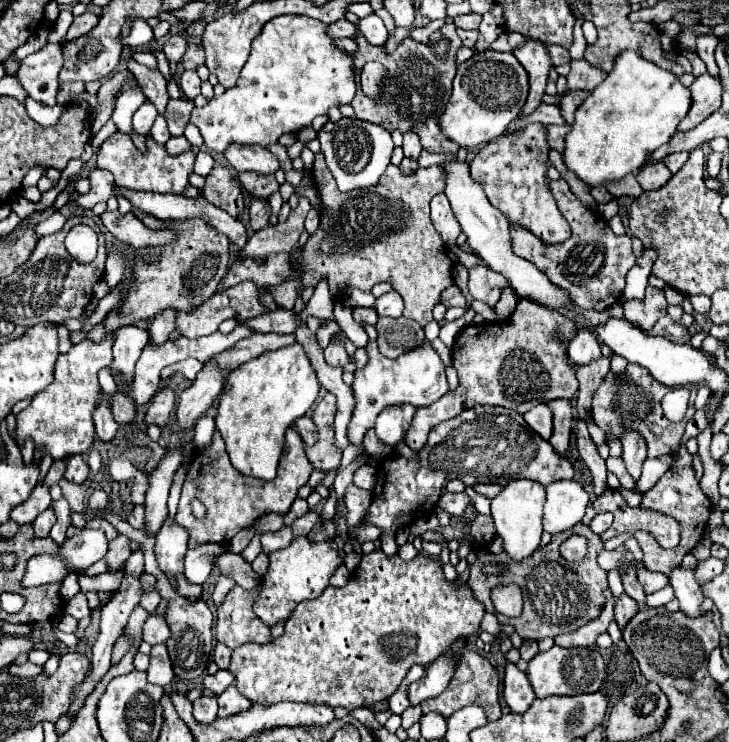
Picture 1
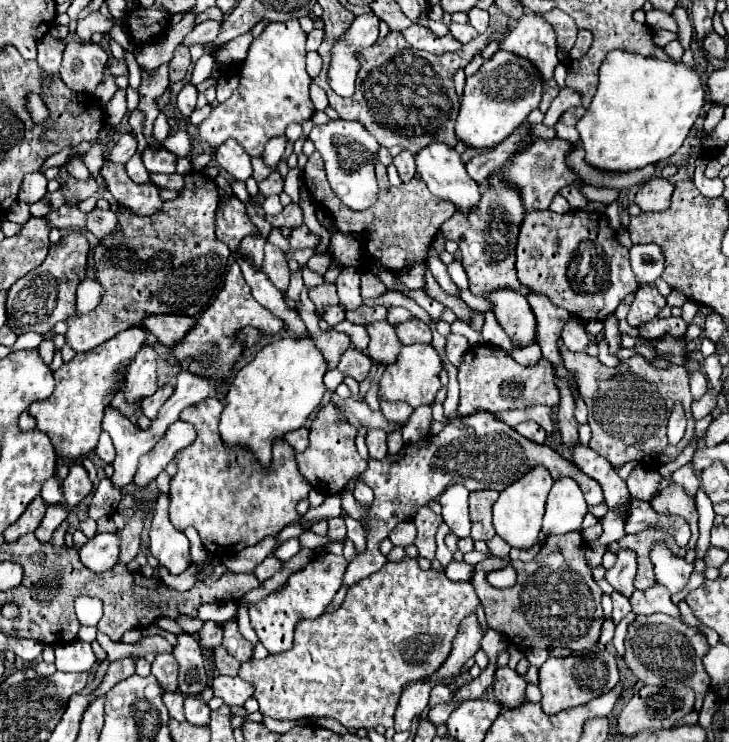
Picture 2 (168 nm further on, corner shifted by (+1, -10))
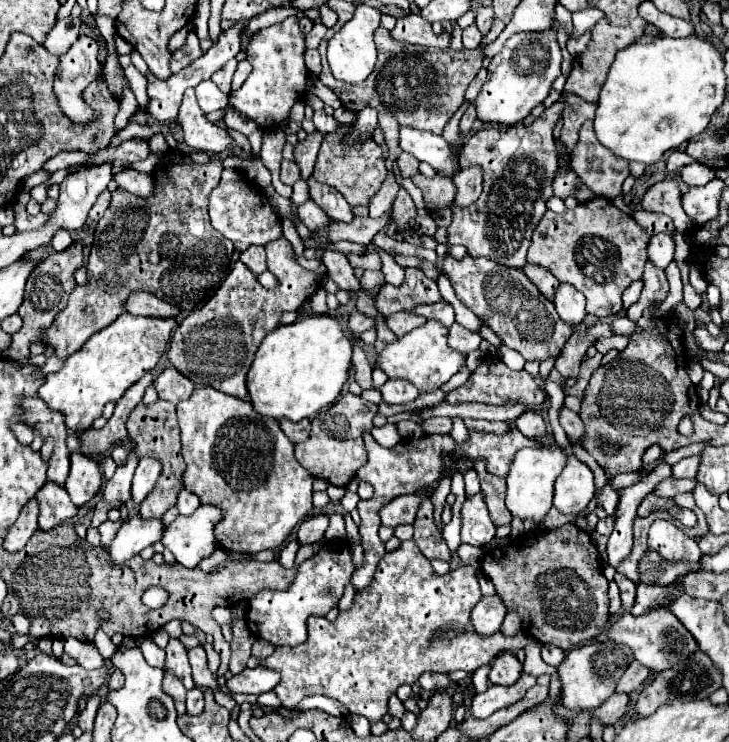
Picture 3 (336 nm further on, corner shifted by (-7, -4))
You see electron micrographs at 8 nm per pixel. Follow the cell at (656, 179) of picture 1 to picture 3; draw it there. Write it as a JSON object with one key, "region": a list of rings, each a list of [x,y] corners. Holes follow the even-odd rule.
{"region":[[[662,180],[662,182],[656,182],[646,192],[642,206],[648,212],[660,212],[660,214],[670,216],[674,222],[674,228],[684,234],[694,224],[690,222],[690,218],[686,218],[686,212],[682,210],[682,204],[680,204],[680,198],[682,198],[682,194],[678,190],[678,182],[676,180]]]}

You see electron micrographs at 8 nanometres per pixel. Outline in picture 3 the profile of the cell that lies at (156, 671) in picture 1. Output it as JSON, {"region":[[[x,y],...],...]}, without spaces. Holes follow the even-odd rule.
{"region":[[[170,638],[168,646],[166,646],[166,666],[164,668],[174,672],[182,680],[186,690],[192,690],[196,686],[192,676],[190,676],[190,664],[188,664],[186,648],[178,638]]]}

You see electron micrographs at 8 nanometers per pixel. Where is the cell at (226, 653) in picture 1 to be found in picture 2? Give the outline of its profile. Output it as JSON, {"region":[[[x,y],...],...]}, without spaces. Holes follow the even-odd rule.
{"region":[[[224,648],[214,649],[214,663],[216,670],[226,676],[236,676],[238,668],[240,668],[240,662],[234,660]]]}

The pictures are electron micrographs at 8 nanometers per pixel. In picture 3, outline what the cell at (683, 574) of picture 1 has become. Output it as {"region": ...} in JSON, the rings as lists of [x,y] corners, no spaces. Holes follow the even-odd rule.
{"region":[[[654,520],[648,534],[648,546],[670,560],[686,558],[688,562],[698,562],[702,556],[698,542],[668,520]]]}

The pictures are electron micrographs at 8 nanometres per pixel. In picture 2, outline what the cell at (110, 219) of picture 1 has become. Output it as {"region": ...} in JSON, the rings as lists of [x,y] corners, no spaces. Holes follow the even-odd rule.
{"region":[[[94,208],[92,212],[88,212],[88,224],[86,224],[86,228],[88,228],[98,240],[104,240],[104,236],[108,238],[116,226],[118,226],[118,216],[116,216],[112,210],[102,212],[102,210]]]}

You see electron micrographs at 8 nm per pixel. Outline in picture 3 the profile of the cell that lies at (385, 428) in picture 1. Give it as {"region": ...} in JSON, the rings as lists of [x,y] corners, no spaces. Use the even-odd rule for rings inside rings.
{"region":[[[388,378],[386,384],[380,386],[380,392],[384,396],[384,402],[388,404],[406,404],[418,398],[418,390],[416,386],[412,386],[412,382],[404,382],[398,378]]]}

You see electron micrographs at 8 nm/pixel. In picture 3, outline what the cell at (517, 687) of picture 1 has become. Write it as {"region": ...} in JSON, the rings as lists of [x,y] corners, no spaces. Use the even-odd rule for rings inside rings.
{"region":[[[500,652],[494,660],[492,660],[492,666],[490,666],[490,682],[492,684],[512,684],[518,680],[518,676],[522,674],[522,664],[518,662],[516,654],[514,652]]]}

